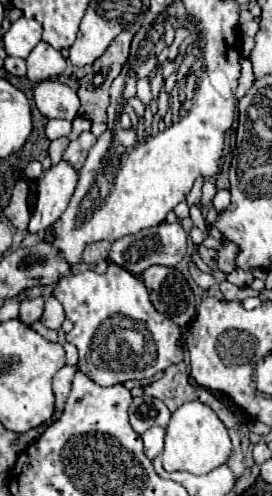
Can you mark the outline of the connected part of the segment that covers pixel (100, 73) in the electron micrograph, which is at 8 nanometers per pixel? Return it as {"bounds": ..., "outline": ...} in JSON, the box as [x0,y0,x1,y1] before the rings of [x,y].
{"bounds":[79,30,133,122],"outline":[[[129,30],[121,32],[109,48],[99,56],[91,70],[79,80],[79,116],[87,118],[89,122],[105,122],[107,106],[109,106],[109,86],[119,76],[123,64],[129,56],[129,44],[133,34]]]}

